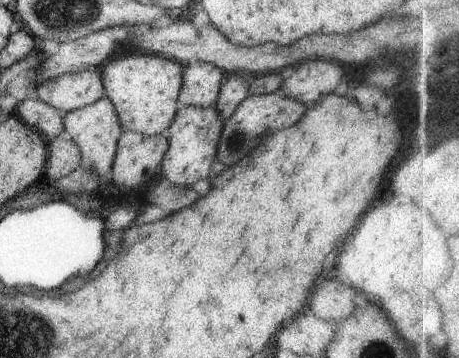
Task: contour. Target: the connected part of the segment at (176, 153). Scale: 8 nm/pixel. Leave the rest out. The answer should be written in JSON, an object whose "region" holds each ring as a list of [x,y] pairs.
{"region":[[[187,106],[185,109],[177,110],[177,115],[166,132],[169,149],[161,162],[162,173],[159,178],[166,184],[191,187],[191,183],[209,177],[209,171],[213,169],[213,161],[217,155],[223,124],[215,106]]]}

